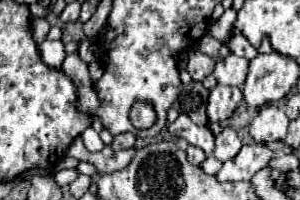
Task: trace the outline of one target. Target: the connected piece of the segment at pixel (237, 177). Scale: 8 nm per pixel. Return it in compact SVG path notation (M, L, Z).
M263 143L243 145L243 149L229 161L223 163L219 173L215 175L221 183L223 181L249 181L259 169L267 167L273 151L267 149Z

